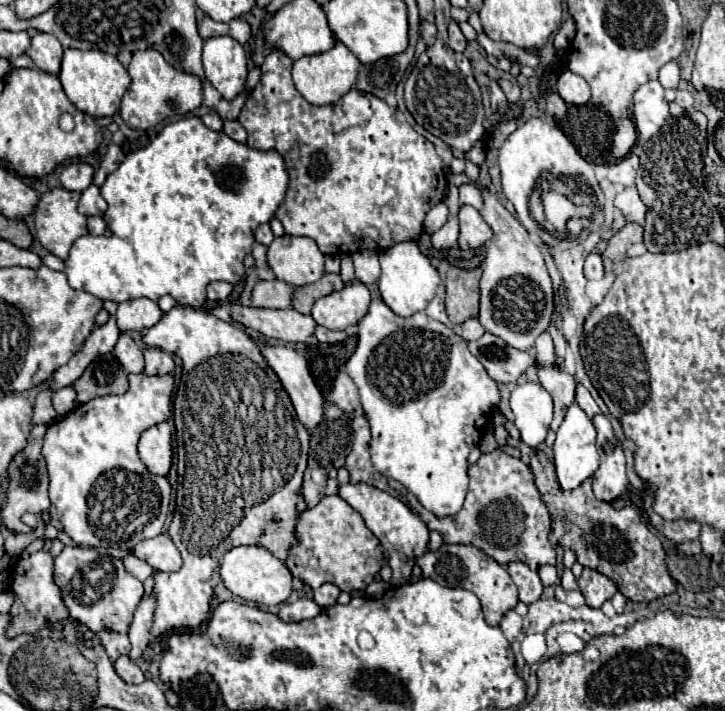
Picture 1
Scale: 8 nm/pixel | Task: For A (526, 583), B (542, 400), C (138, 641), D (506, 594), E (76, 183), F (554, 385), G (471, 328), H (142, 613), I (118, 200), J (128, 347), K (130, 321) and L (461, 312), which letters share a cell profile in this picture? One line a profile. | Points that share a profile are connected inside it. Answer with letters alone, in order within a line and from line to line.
A
B
C H
D
E
F
G
I
J
K
L

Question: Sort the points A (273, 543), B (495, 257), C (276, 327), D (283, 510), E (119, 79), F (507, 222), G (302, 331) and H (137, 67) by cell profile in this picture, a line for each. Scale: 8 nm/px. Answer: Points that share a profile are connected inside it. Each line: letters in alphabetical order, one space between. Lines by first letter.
A D
B F
C G
E
H

